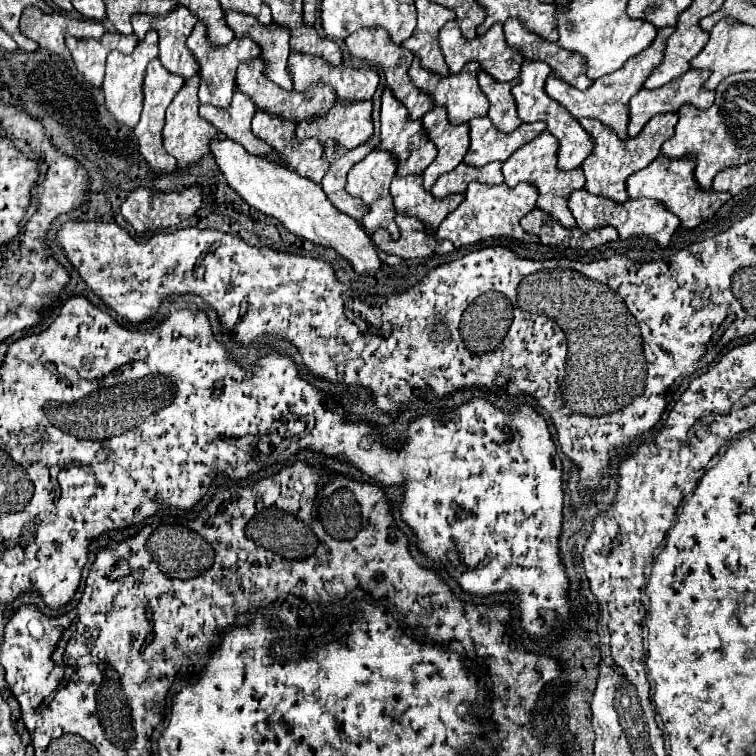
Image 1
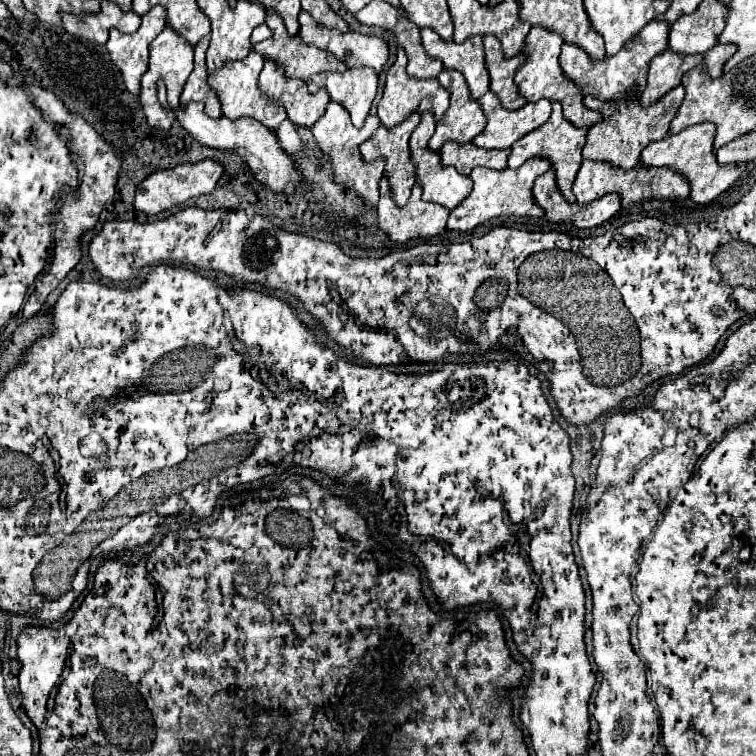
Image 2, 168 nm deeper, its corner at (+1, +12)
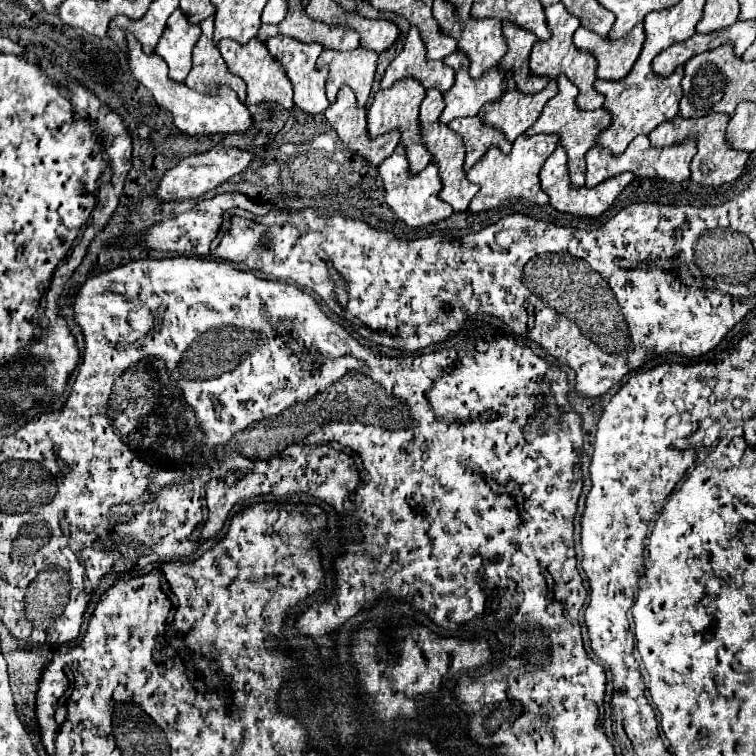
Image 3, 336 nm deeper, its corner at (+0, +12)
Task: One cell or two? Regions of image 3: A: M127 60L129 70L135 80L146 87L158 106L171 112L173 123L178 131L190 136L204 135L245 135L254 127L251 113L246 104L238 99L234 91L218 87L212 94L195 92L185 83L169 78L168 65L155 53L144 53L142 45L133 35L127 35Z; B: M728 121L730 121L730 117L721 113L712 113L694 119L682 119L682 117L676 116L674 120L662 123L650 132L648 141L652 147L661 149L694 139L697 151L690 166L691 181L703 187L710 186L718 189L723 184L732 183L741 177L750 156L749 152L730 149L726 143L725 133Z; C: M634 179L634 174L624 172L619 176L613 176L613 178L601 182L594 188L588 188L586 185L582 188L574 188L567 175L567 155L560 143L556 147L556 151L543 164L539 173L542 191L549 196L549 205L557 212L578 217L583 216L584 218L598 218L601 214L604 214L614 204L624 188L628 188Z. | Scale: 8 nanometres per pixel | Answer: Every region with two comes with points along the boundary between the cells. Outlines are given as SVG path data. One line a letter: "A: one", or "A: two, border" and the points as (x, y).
A: one
B: one
C: one

